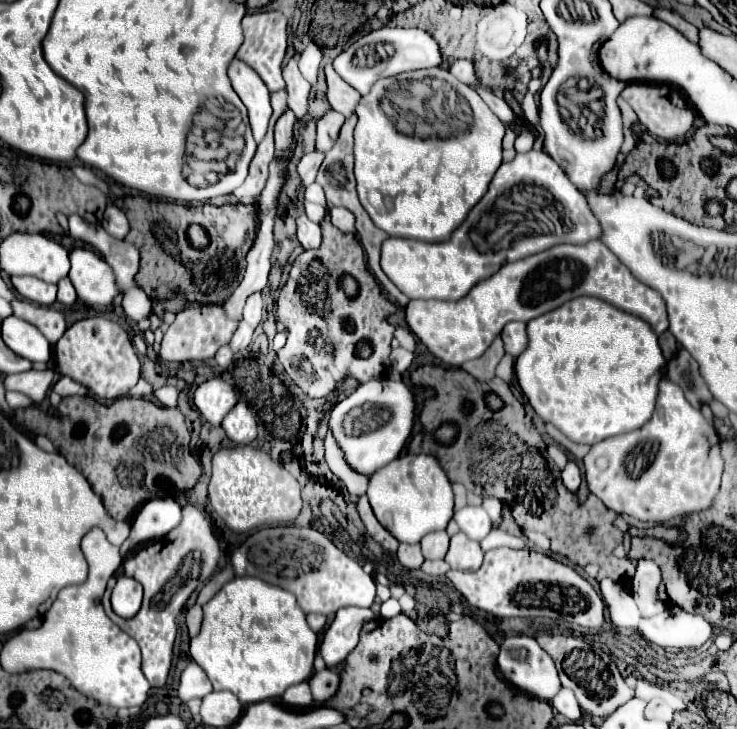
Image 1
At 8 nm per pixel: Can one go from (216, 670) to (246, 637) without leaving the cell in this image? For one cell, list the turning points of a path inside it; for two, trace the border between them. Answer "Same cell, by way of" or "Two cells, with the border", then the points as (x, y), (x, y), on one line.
Same cell, by way of (222, 657), (232, 659), (236, 652)

